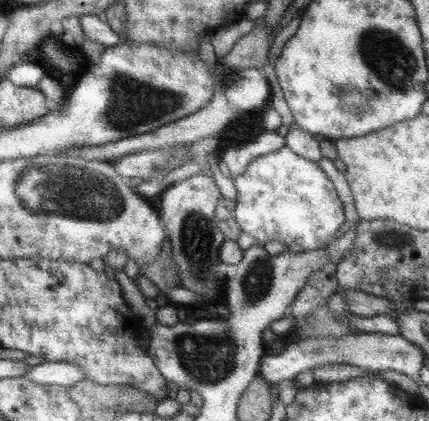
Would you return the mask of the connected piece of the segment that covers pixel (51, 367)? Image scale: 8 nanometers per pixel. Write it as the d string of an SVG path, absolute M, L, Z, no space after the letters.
M46 361L33 366L25 376L40 384L59 384L69 388L85 378L86 373L74 363Z

